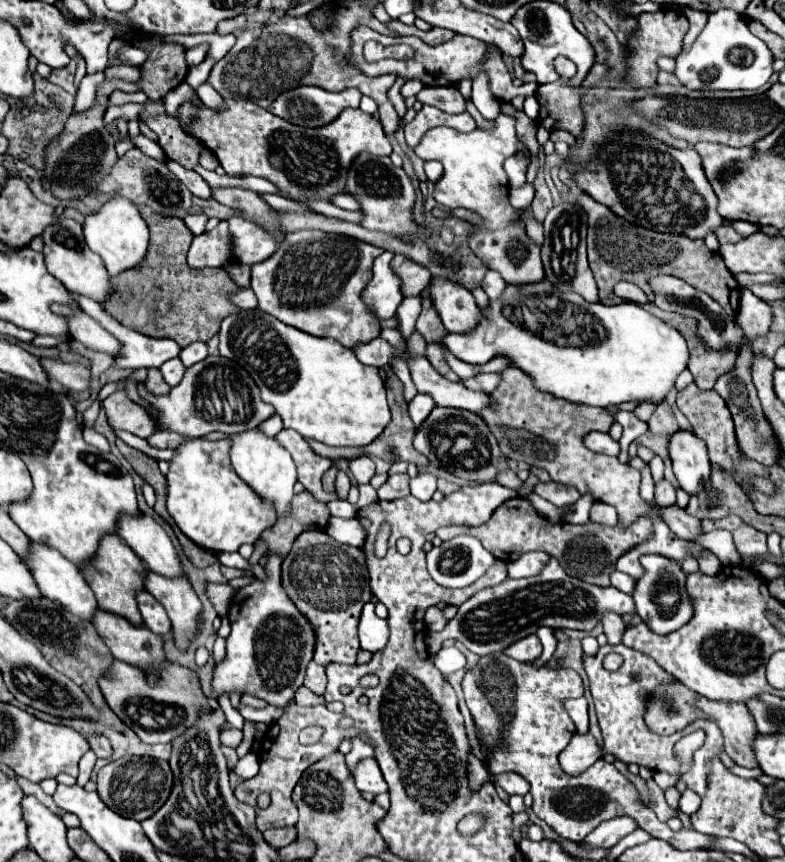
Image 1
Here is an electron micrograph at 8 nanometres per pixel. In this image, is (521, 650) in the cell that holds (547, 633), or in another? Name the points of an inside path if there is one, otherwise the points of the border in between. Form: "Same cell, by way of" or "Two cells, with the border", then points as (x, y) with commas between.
Two cells, with the border (533, 661), (539, 659), (542, 656), (543, 651), (543, 645), (541, 644), (541, 641), (539, 640), (539, 637), (536, 634)

